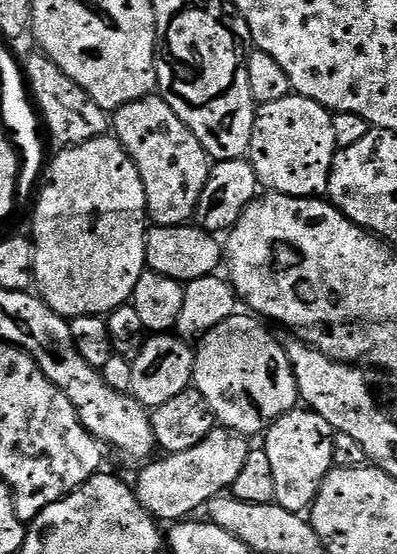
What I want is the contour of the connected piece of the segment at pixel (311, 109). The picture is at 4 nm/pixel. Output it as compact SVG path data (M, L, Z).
M290 93L276 102L265 102L258 107L253 124L249 161L256 172L258 185L277 194L287 194L291 198L309 198L318 188L326 187L327 173L331 170L337 147L331 131L331 114L327 107L301 94Z

